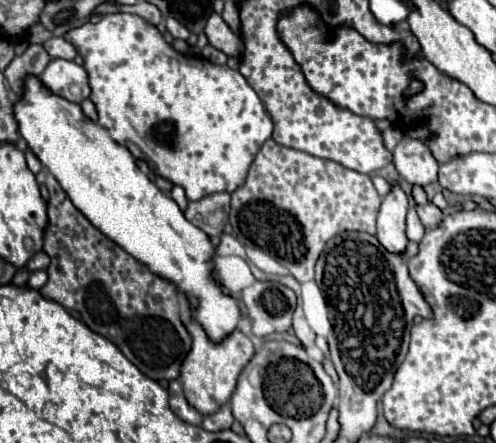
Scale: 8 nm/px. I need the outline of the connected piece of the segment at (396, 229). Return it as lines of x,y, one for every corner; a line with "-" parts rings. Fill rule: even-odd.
392,183
390,193
382,199
380,213
378,213
378,233
376,239
388,251
404,251
406,249
406,211
408,211
408,197
398,183

